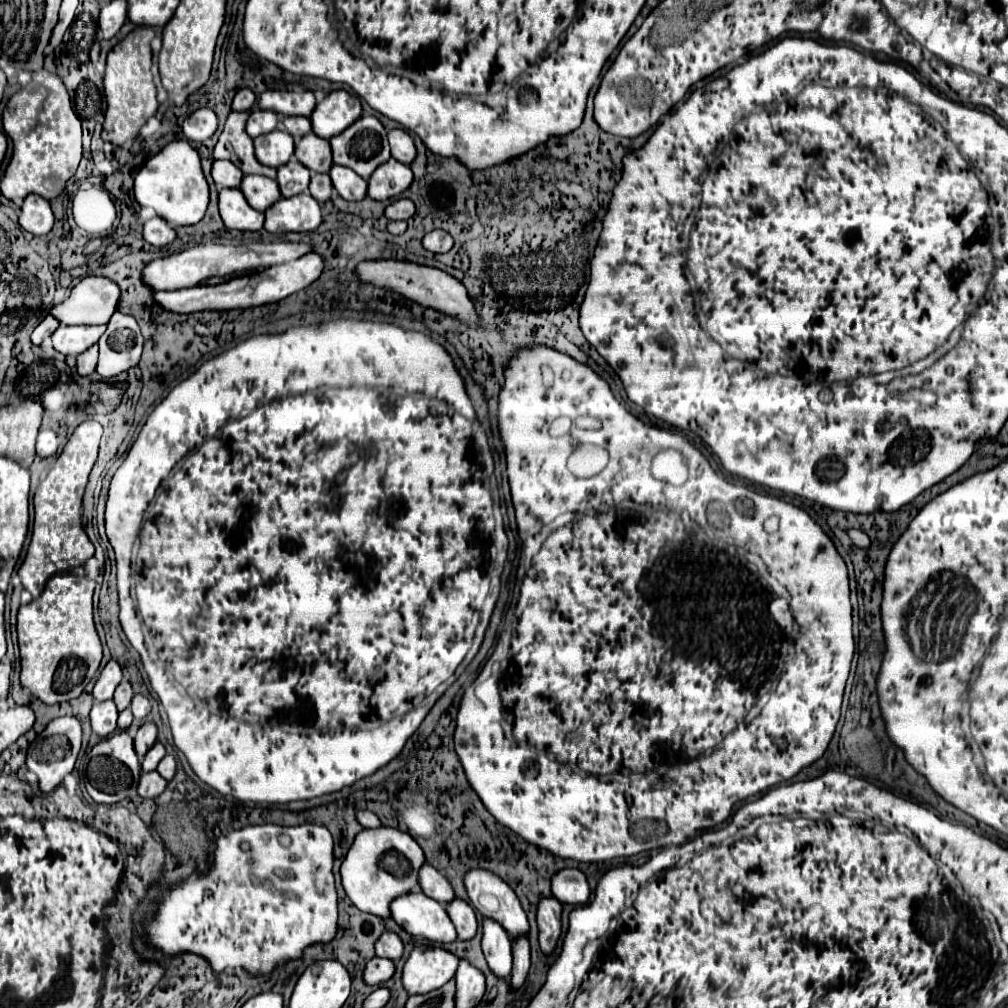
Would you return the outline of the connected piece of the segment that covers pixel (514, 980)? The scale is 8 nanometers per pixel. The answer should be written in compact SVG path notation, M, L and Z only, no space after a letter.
M519 938L517 942L513 942L513 972L509 978L509 986L511 990L519 990L527 978L529 972L529 942L527 938Z

